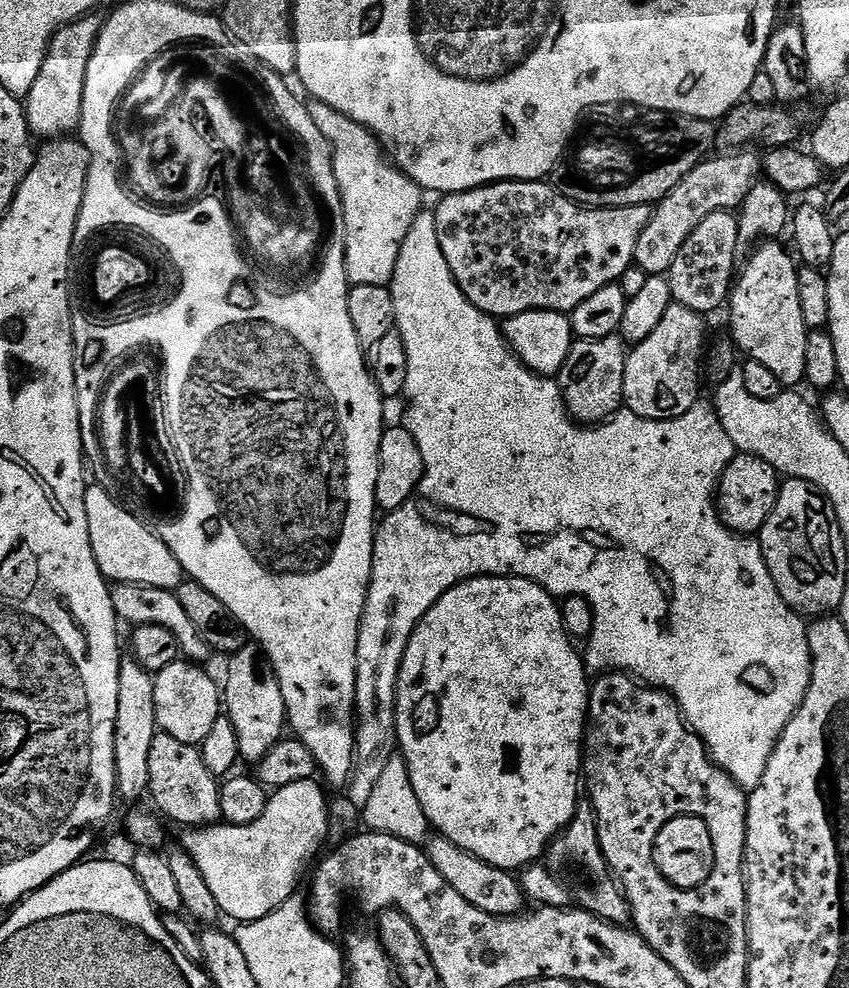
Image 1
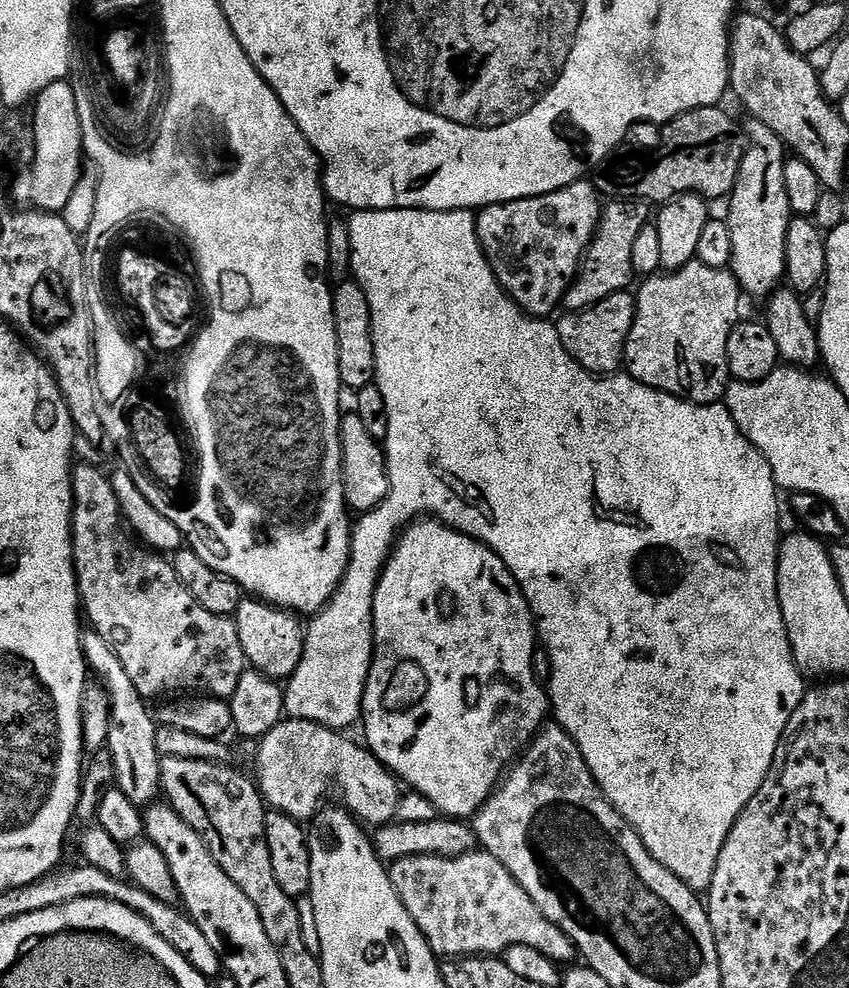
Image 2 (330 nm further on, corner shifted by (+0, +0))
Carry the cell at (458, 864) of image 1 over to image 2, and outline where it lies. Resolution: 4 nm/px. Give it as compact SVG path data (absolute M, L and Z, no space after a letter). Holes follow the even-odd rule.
M285 718L280 721L278 726L274 726L274 730L270 730L266 735L260 737L258 743L255 745L255 748L257 748L256 776L254 775L254 780L260 789L261 796L264 797L265 805L267 805L271 811L281 812L282 814L286 814L290 818L294 818L295 820L301 822L308 822L311 821L312 817L320 811L322 805L325 803L325 801L327 801L324 799L327 798L328 791L331 790L333 784L333 786L340 791L341 798L344 799L341 800L343 807L347 808L348 811L360 821L361 825L369 826L368 824L372 824L371 827L373 829L378 829L384 827L385 824L393 823L393 821L396 820L396 807L398 806L398 802L400 801L402 795L401 785L398 783L396 777L393 776L392 771L390 771L388 767L386 767L385 764L382 763L382 761L380 761L380 759L378 759L378 757L374 755L371 750L369 750L369 748L367 748L367 746L365 746L363 743L355 744L354 741L347 740L347 738L344 736L347 735L345 735L343 731L335 728L327 728L326 726L315 724L309 720L293 720L291 718Z

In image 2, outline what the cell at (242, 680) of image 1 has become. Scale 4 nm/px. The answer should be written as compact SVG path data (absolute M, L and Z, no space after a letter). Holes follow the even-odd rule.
M245 598L238 606L234 619L244 659L255 671L277 682L284 682L294 674L294 670L298 670L298 662L302 662L306 631L299 615L274 604L265 604L262 600Z

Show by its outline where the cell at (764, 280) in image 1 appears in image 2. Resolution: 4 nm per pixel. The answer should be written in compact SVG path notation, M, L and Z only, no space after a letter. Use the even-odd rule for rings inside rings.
M748 118L745 121L742 127L748 146L744 150L736 185L727 201L726 219L734 242L730 270L745 297L767 298L781 287L785 279L786 230L794 219L790 198L786 198L786 145L774 130L770 130L770 126L760 120Z

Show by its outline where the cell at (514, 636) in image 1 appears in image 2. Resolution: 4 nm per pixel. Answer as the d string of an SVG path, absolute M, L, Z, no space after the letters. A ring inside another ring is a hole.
M435 518L413 520L400 533L398 543L389 555L388 563L380 571L380 581L376 587L372 607L372 642L372 669L364 687L362 709L365 736L363 739L367 748L392 771L397 781L405 785L408 783L407 787L411 791L430 798L437 813L448 818L475 817L476 811L495 792L506 769L539 734L550 716L550 701L545 685L535 676L535 670L532 669L532 659L538 649L536 622L514 574L510 574L502 558L498 558L498 554L494 554L494 550L490 550L487 544L480 544L474 538L454 531L450 525Z

